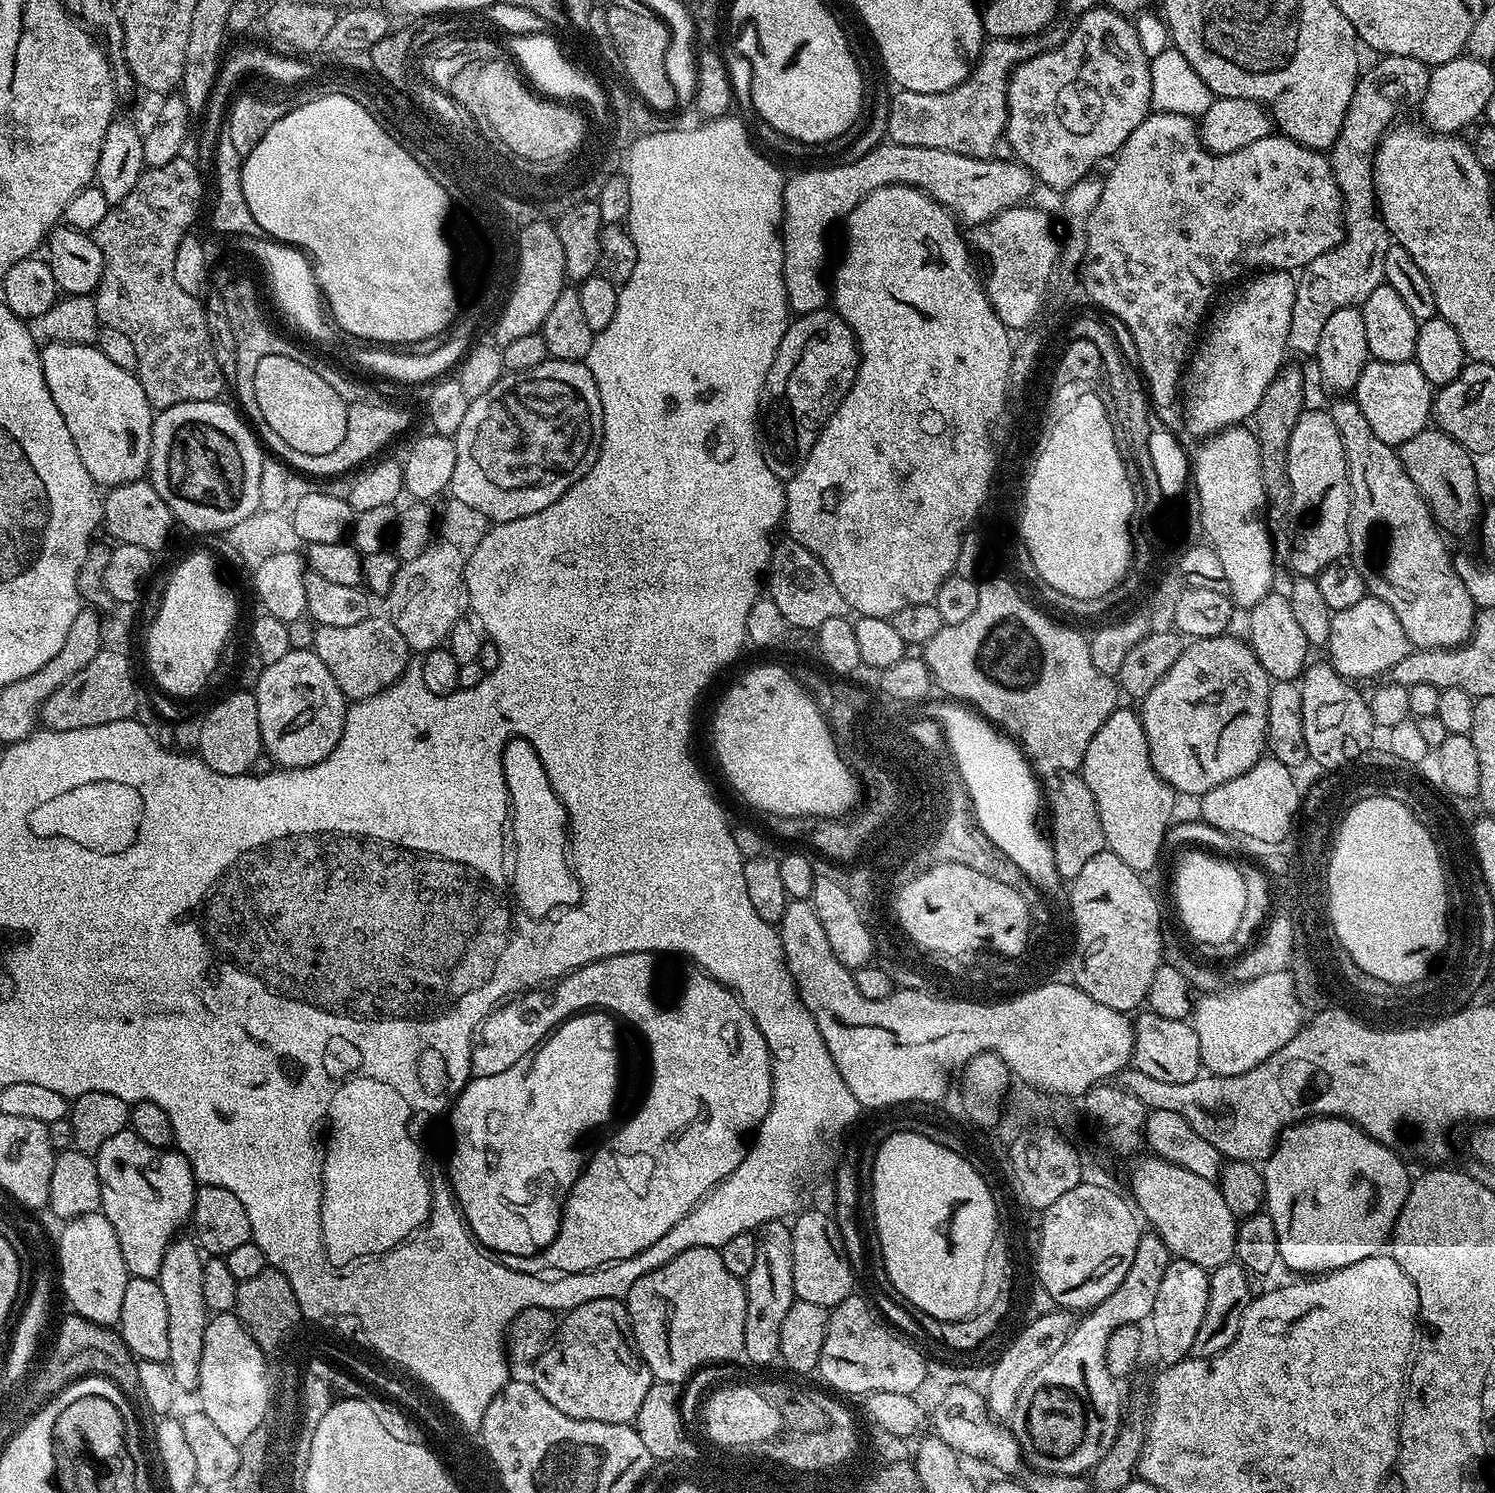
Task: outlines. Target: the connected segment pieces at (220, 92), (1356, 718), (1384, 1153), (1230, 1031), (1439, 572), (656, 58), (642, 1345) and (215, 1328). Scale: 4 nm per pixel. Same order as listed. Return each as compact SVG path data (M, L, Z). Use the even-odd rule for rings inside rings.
M244 44L241 48L234 49L232 53L229 51L223 57L220 72L216 76L216 85L213 86L212 93L208 95L208 103L202 113L204 129L200 132L200 141L197 142L196 153L194 153L196 168L200 171L200 175L205 178L211 177L211 172L216 168L216 147L219 146L222 133L226 128L229 105L234 99L232 91L243 80L248 80L251 76L261 76L262 79L269 80L272 84L300 84L303 80L308 80L312 76L311 66L304 61L307 59L296 54L278 52L271 46L261 44Z
M1309 663L1298 681L1302 694L1302 730L1306 734L1309 757L1340 770L1350 756L1359 760L1363 757L1373 743L1374 725L1365 693L1360 693L1353 681L1338 675L1331 663L1323 663Z
M1308 1118L1303 1122L1297 1122L1285 1128L1276 1141L1267 1160L1263 1161L1262 1171L1264 1174L1264 1202L1268 1217L1274 1222L1274 1230L1278 1238L1279 1263L1285 1264L1292 1272L1304 1272L1300 1274L1327 1274L1333 1272L1335 1268L1345 1268L1354 1262L1362 1262L1362 1258L1379 1256L1385 1251L1392 1235L1392 1228L1396 1225L1398 1214L1408 1197L1410 1187L1410 1175L1408 1168L1400 1161L1400 1156L1396 1153L1395 1147L1378 1142L1370 1138L1366 1133L1347 1122L1341 1122L1336 1118Z
M1283 972L1265 974L1260 978L1229 987L1225 992L1215 990L1203 993L1195 1001L1190 1013L1191 1026L1198 1034L1200 1063L1213 1076L1233 1076L1254 1070L1254 1066L1258 1066L1266 1058L1270 1058L1270 1054L1274 1054L1286 1042L1290 1042L1302 1027L1302 1007L1296 997L1295 985L1292 981L1287 981Z
M1355 399L1333 400L1336 401L1330 407L1330 415L1342 438L1352 491L1352 509L1348 515L1350 559L1362 574L1365 589L1386 602L1390 610L1394 610L1394 615L1398 622L1402 622L1402 630L1406 630L1406 638L1413 649L1457 648L1471 636L1478 609L1470 598L1470 590L1466 590L1462 578L1458 578L1453 557L1448 557L1448 548L1443 540L1445 537L1432 519L1432 511L1422 498L1418 486L1414 486L1410 474L1406 474L1399 451L1393 445L1382 442L1382 438L1378 438L1378 434L1370 430Z
M612 4L604 8L609 36L617 48L619 67L628 75L631 91L649 106L653 112L667 114L677 107L674 89L666 74L666 48L669 32L664 22L646 5Z
M691 1248L682 1250L678 1258L666 1262L650 1274L642 1274L626 1297L628 1321L632 1324L632 1336L636 1339L636 1351L653 1377L662 1384L683 1385L683 1380L695 1368L712 1364L715 1360L739 1357L744 1351L744 1323L748 1293L743 1279L726 1270L719 1251L715 1248Z
M231 1311L215 1313L209 1319L206 1334L202 1338L202 1362L196 1383L200 1392L199 1411L204 1412L206 1418L210 1418L215 1428L230 1441L242 1440L259 1424L267 1400L260 1353L256 1352L251 1340L244 1336L235 1317L235 1311Z

